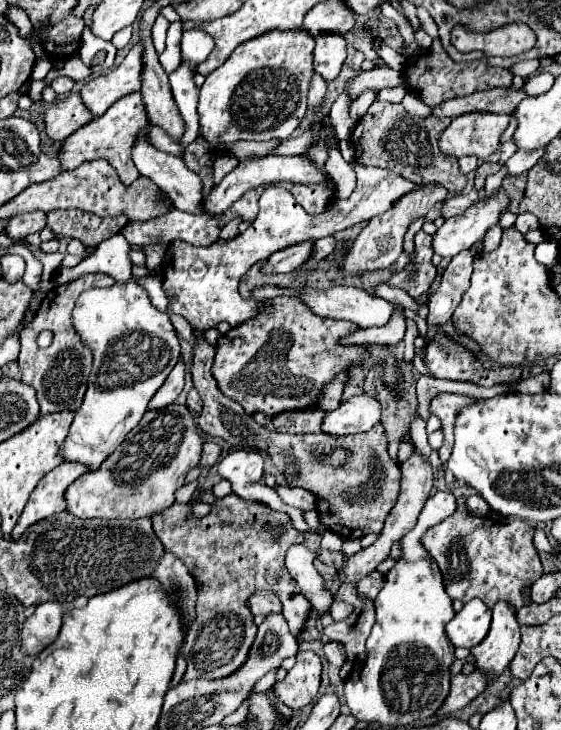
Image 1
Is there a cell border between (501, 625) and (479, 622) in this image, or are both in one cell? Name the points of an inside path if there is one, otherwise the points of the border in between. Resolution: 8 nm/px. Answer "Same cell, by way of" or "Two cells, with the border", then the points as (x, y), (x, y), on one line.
Two cells, with the border (470, 650), (472, 649), (472, 647), (479, 645), (486, 638), (486, 635), (488, 634), (488, 631), (491, 627), (492, 610)

